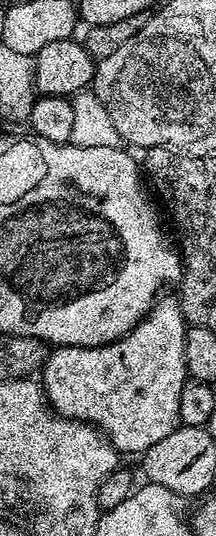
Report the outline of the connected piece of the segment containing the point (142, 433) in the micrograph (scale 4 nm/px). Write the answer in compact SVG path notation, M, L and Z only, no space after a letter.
M157 298L151 311L144 316L134 330L112 343L100 347L61 347L49 350L48 359L39 372L38 379L44 388L44 398L55 414L76 419L79 423L91 423L112 442L117 452L139 456L150 445L158 445L162 437L181 426L178 417L178 397L182 397L182 385L188 378L184 333L186 324L179 298Z

